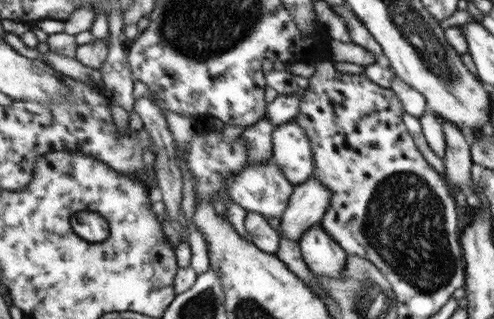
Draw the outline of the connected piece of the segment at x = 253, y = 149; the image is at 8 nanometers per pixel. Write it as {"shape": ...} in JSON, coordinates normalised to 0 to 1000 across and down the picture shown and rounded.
{"shape":[[[534,361],[516,392],[486,414],[486,429],[502,455],[502,517],[534,511],[553,489],[551,414],[557,398],[547,367]]]}

